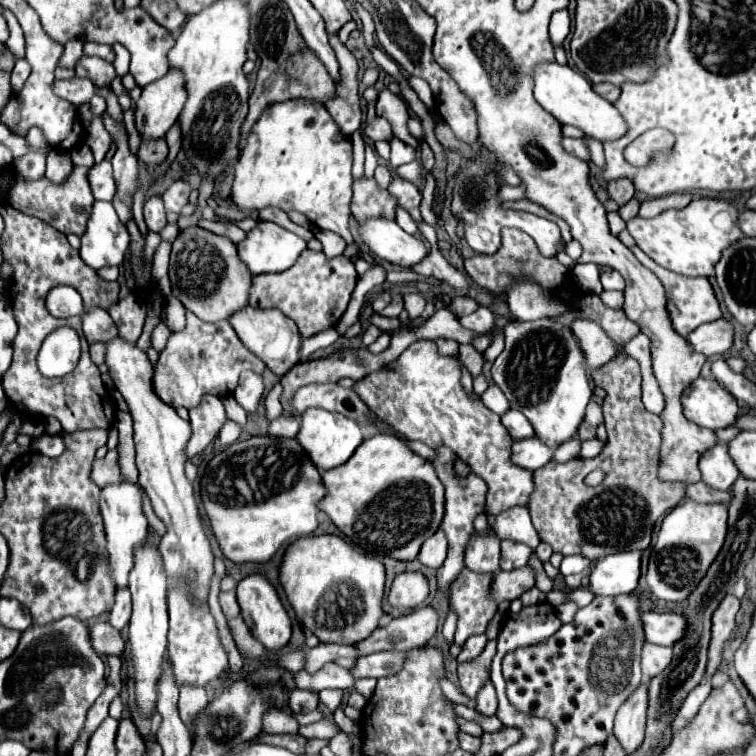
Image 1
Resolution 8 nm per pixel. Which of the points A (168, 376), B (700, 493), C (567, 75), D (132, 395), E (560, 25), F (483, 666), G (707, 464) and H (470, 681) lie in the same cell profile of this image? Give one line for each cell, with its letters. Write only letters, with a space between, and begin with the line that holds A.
A
B
C
D
E
F H
G

